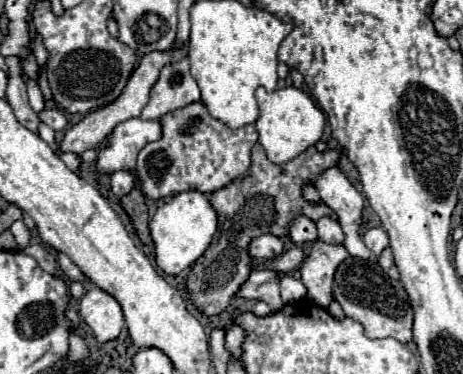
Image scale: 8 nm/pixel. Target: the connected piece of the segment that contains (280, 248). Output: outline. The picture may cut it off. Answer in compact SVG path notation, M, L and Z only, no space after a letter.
M260 235L256 239L250 241L250 247L248 247L248 255L252 259L276 259L278 255L284 253L284 243L280 237L274 237L274 235Z

